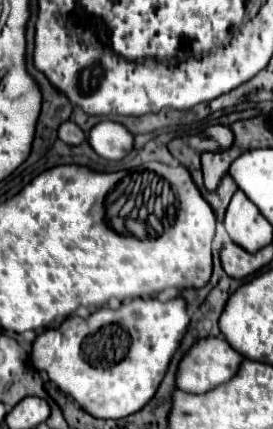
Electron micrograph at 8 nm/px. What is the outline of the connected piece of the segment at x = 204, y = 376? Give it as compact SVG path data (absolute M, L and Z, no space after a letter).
M208 337L208 339L202 339L198 341L186 355L184 359L180 361L180 367L178 367L178 377L176 377L176 385L186 391L186 393L208 393L212 389L216 389L218 385L222 383L228 383L240 369L244 357L234 351L222 337Z

